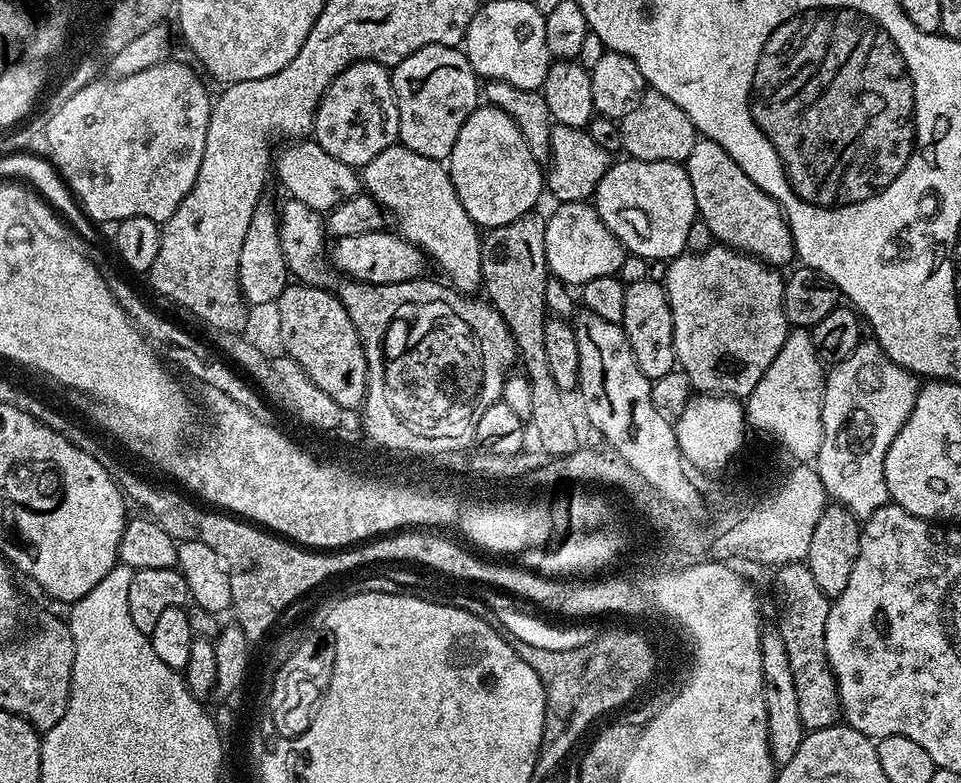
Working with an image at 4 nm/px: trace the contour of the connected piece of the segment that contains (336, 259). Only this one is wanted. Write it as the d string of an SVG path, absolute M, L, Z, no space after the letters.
M395 231L367 232L366 234L350 234L341 236L331 245L330 260L337 273L343 274L349 280L362 280L366 284L401 284L407 280L419 280L425 275L426 257L423 250L414 246Z

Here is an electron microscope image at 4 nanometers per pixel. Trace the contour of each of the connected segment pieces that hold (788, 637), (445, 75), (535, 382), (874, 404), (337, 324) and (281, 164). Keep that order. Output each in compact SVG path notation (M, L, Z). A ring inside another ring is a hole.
M807 563L781 564L775 572L776 604L780 607L778 627L782 642L786 642L786 654L790 658L790 670L794 674L798 714L802 714L805 729L829 728L842 716L838 686L824 652L829 597L818 590L818 582L814 582L814 574L810 574Z
M422 46L422 50L414 50L410 58L395 64L391 73L398 106L399 143L414 150L414 154L422 154L422 158L447 161L454 150L454 142L458 142L462 122L470 118L482 96L481 85L467 54L459 47Z
M529 214L510 222L506 226L498 226L491 229L482 240L482 266L480 275L482 277L482 288L492 307L502 314L506 326L512 336L516 339L516 350L519 363L524 363L523 371L528 377L530 384L531 399L533 402L533 414L530 421L530 428L536 431L536 440L544 447L544 456L548 458L570 455L572 451L581 447L580 432L576 429L576 420L568 409L565 393L550 378L550 362L546 358L546 322L550 318L546 306L546 282L550 278L548 263L546 262L546 246L544 245L545 217L537 214Z
M865 339L854 350L854 354L850 354L850 358L842 358L842 362L831 365L827 369L824 378L824 397L822 398L822 450L818 450L818 458L814 461L814 467L818 474L818 478L822 480L822 486L825 487L827 492L827 499L829 501L841 504L846 510L850 510L850 514L854 514L856 519L863 522L872 517L874 512L878 510L883 504L889 503L888 491L886 490L886 474L884 473L884 463L886 462L886 450L890 450L890 442L894 442L895 436L892 432L898 434L898 430L902 430L904 422L908 421L911 412L908 410L914 410L914 402L912 396L918 398L922 384L918 381L912 384L914 380L908 380L912 373L908 372L902 366L898 366L898 362L894 362L888 357L881 349L875 339Z
M289 283L279 298L278 311L278 336L284 339L283 351L286 355L294 358L294 362L306 370L310 382L314 382L318 390L326 390L326 394L330 394L340 408L359 409L363 405L364 395L368 393L368 363L364 343L335 291L315 288L312 284Z
M305 138L288 142L274 160L274 176L280 179L287 195L298 202L306 202L314 212L327 214L334 206L346 202L350 198L361 195L362 176L355 168L346 162L326 154L315 139ZM285 147L285 148L284 148Z

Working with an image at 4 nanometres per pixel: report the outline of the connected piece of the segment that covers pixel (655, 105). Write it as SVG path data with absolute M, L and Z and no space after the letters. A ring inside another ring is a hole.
M648 90L634 110L618 120L623 151L633 160L687 161L690 150L694 150L698 139L696 128L670 98Z

